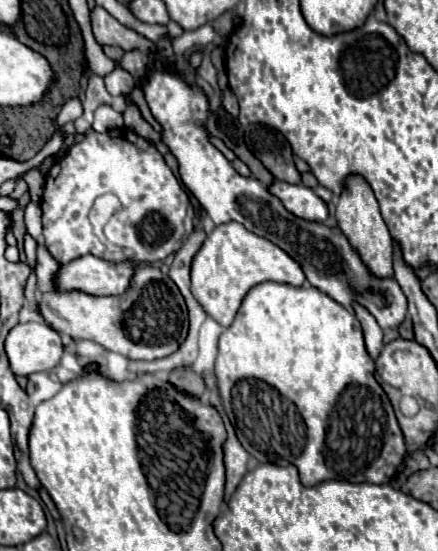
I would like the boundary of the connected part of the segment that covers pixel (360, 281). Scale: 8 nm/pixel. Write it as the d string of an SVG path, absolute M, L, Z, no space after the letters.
M153 71L143 85L145 99L153 117L163 125L163 143L179 161L179 173L185 187L197 197L209 217L219 223L239 221L251 233L261 235L283 249L303 269L307 283L333 297L343 307L351 303L363 305L381 325L381 329L395 329L407 315L407 299L395 279L375 277L349 239L339 233L339 227L305 221L295 217L283 203L269 193L269 189L255 177L241 177L231 163L209 143L205 121L209 117L209 101L199 87L189 87L183 79L169 71Z

